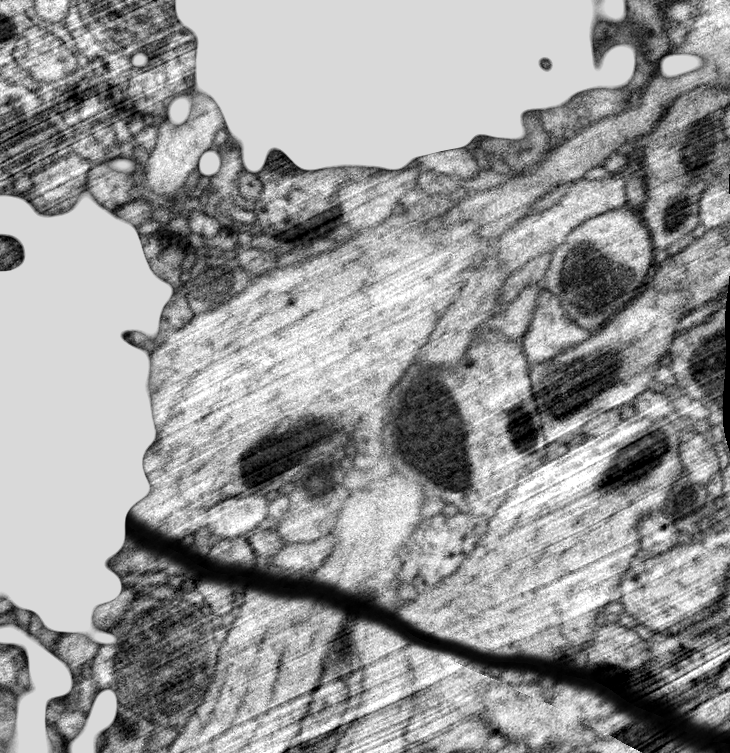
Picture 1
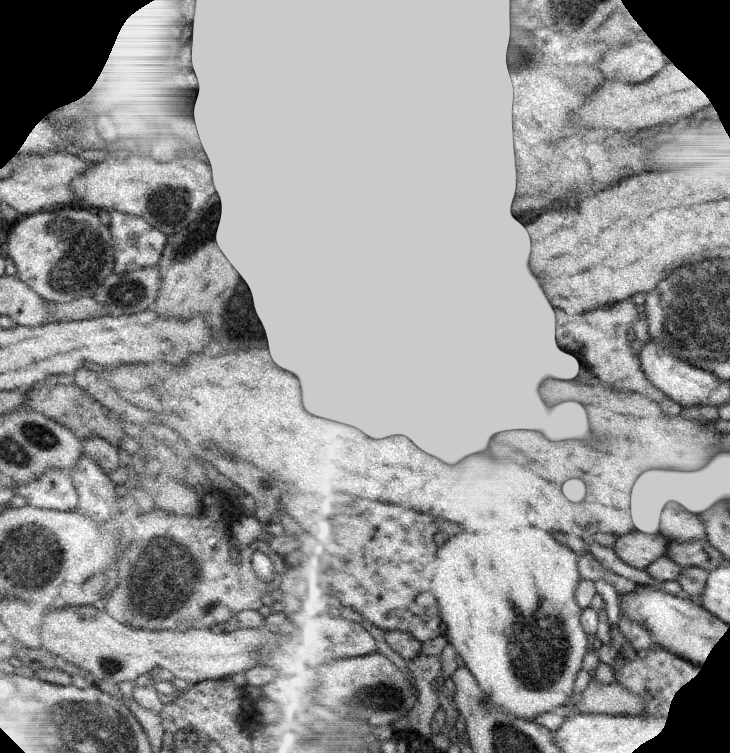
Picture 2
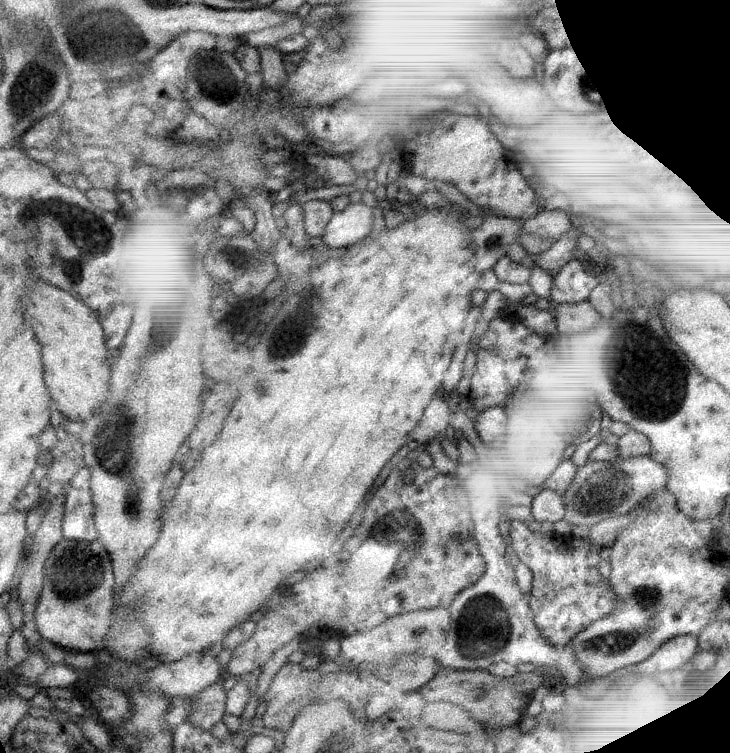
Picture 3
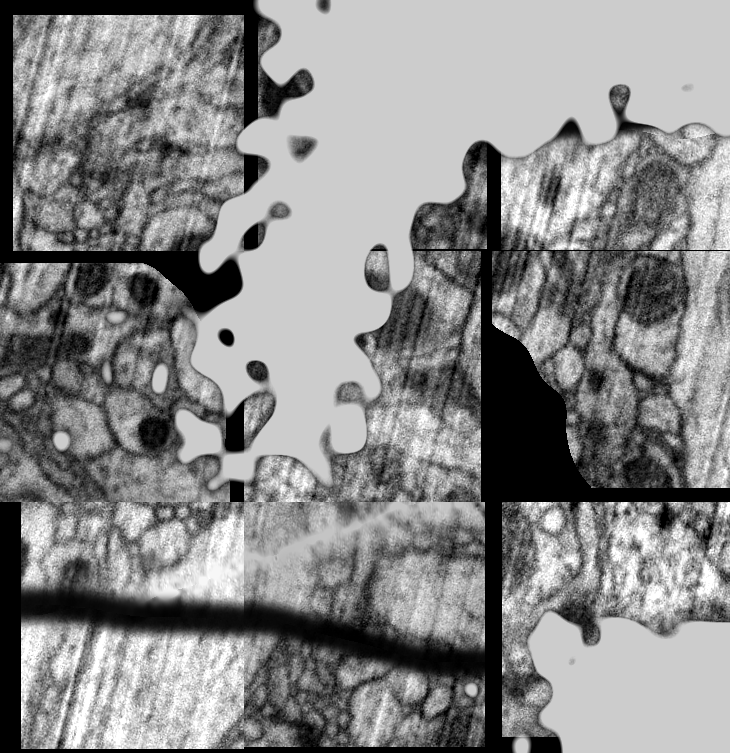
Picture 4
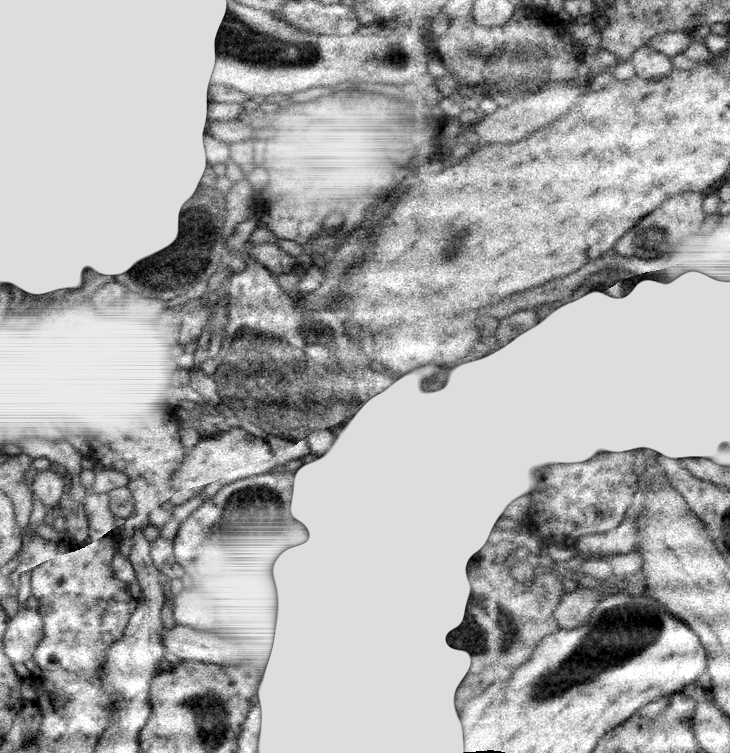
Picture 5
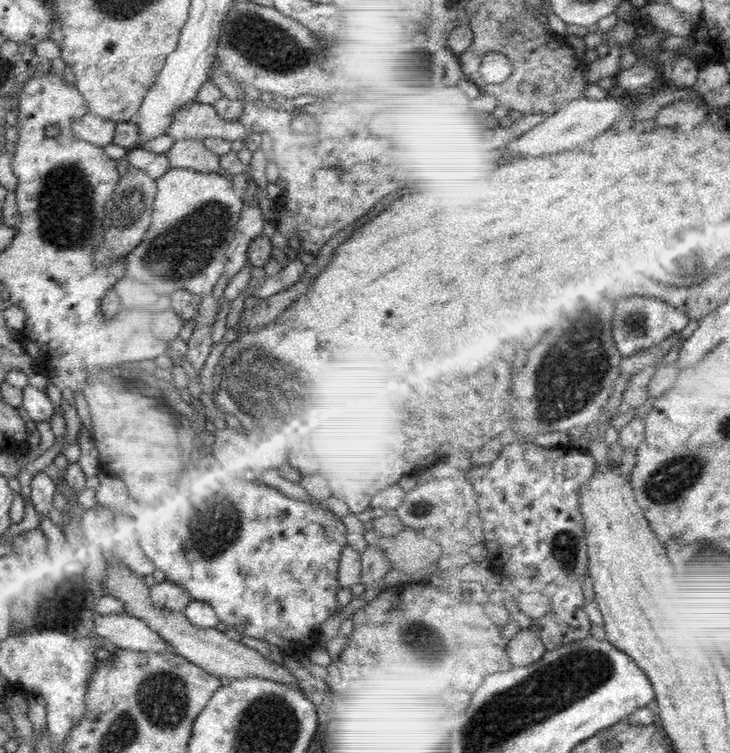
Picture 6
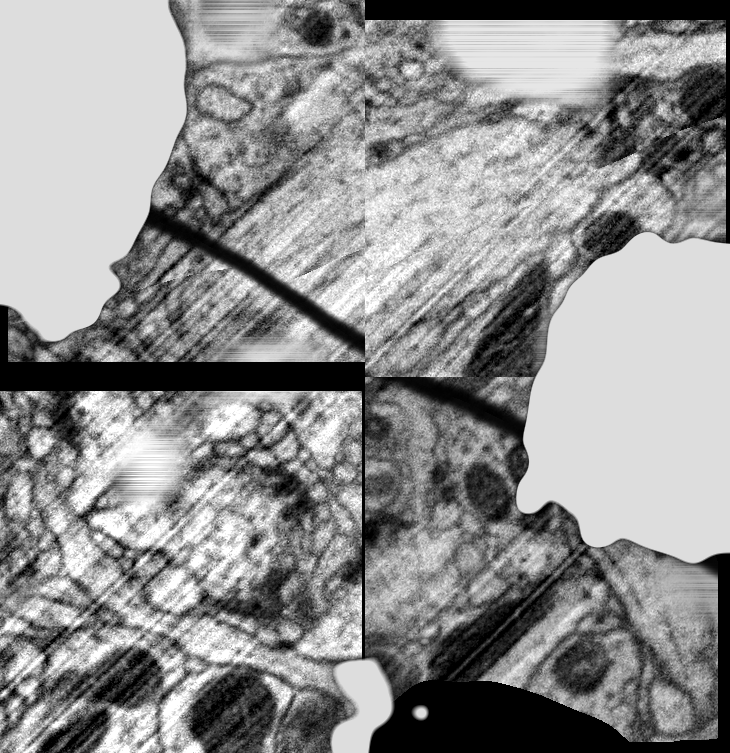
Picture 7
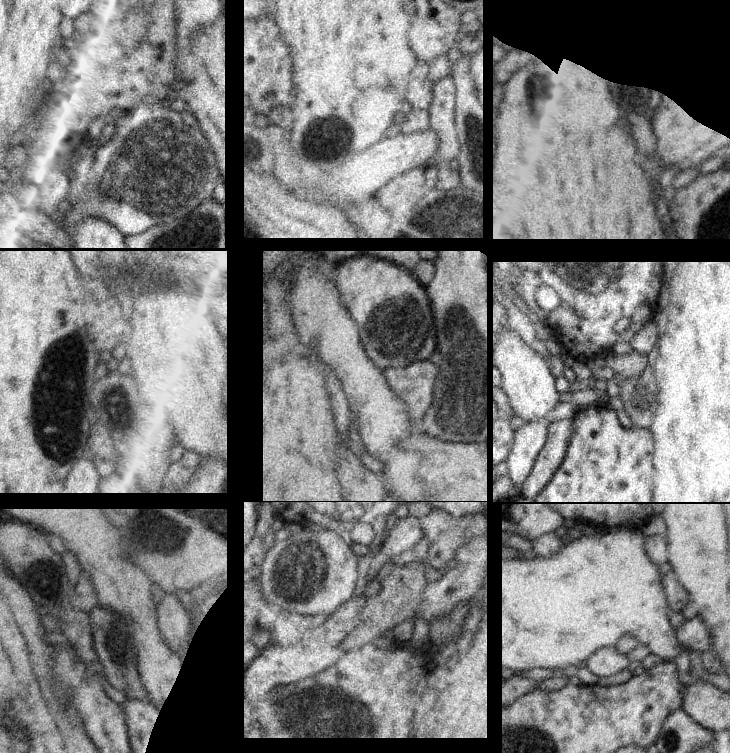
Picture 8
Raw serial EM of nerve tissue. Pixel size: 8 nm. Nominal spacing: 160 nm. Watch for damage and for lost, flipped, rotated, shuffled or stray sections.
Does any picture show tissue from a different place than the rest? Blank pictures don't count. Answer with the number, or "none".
none

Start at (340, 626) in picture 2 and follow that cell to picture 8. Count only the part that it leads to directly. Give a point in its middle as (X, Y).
(497, 437)

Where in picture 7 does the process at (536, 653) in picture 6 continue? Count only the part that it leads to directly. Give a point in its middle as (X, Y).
(485, 588)

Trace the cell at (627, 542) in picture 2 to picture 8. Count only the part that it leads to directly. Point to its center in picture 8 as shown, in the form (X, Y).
(707, 706)

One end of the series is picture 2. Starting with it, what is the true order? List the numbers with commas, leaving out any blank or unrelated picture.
2, 1, 8, 4, 3, 7, 6, 5

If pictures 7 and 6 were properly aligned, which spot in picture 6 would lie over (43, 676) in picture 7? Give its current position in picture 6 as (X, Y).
(70, 681)

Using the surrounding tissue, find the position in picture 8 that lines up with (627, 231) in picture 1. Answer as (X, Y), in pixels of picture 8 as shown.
(373, 277)

